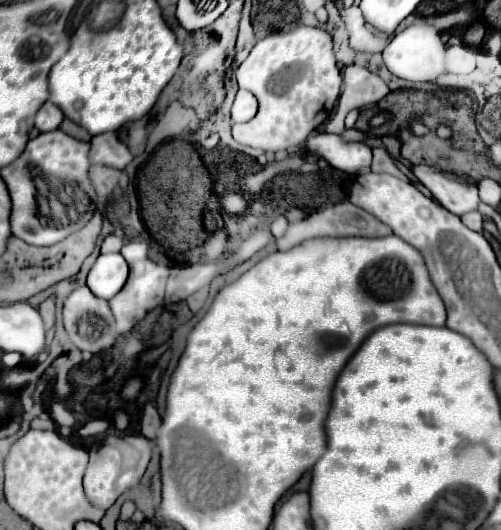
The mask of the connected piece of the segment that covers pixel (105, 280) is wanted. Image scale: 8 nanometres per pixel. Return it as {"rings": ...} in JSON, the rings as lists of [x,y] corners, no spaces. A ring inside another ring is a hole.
{"rings":[[[101,254],[87,276],[89,290],[99,298],[113,298],[127,282],[129,266],[121,254]]]}

